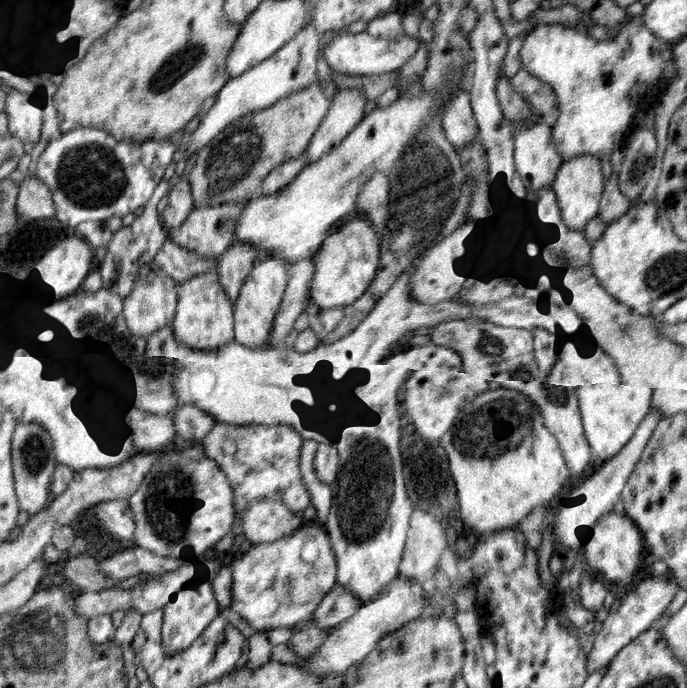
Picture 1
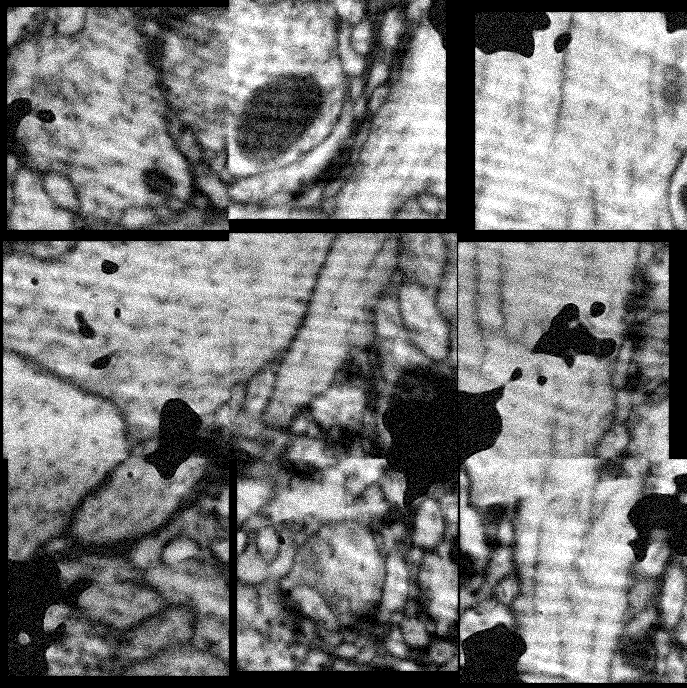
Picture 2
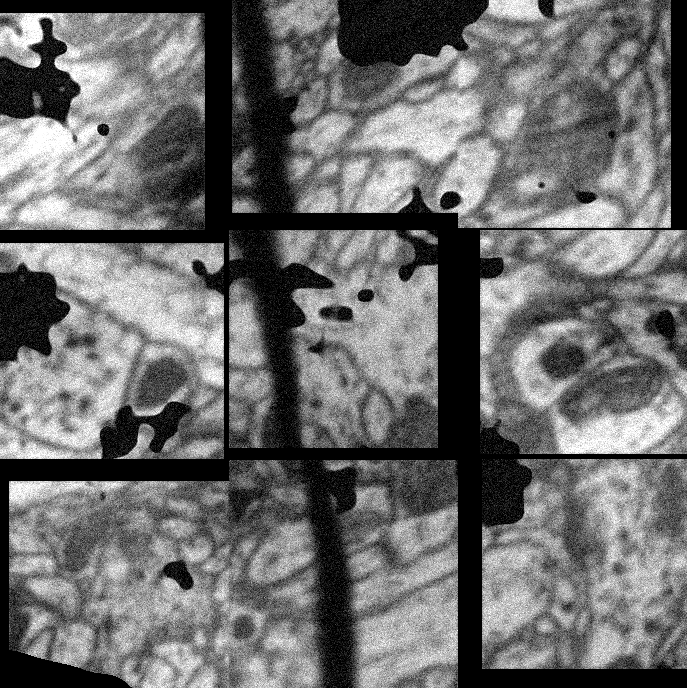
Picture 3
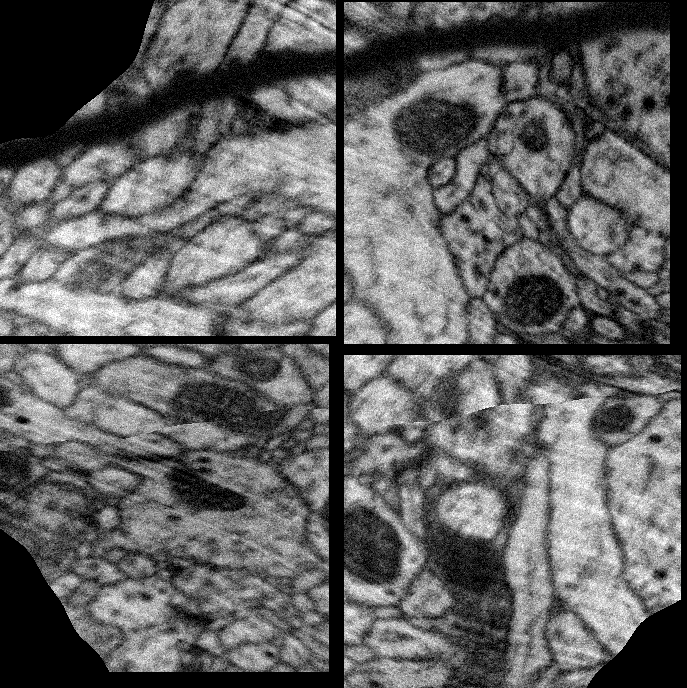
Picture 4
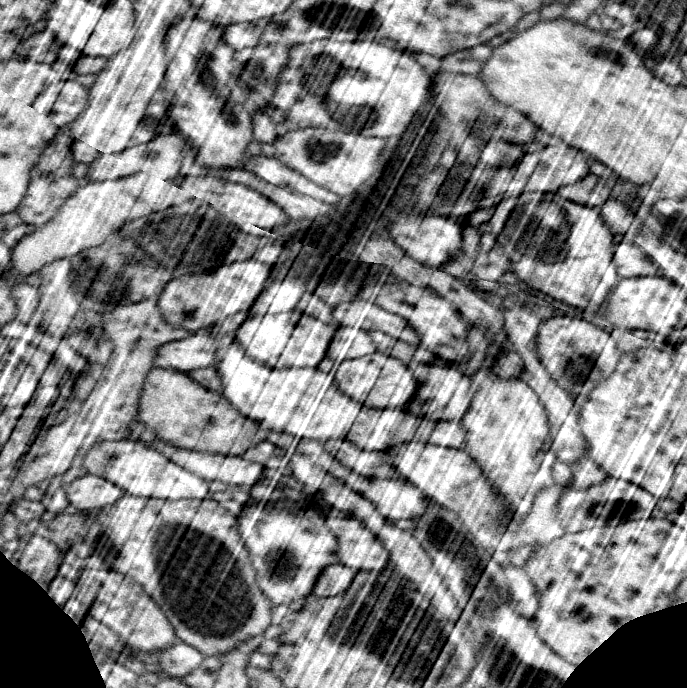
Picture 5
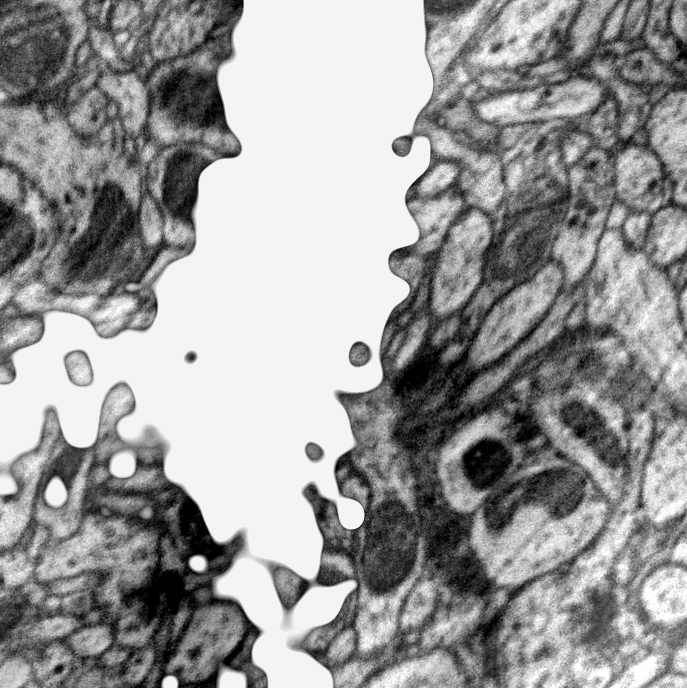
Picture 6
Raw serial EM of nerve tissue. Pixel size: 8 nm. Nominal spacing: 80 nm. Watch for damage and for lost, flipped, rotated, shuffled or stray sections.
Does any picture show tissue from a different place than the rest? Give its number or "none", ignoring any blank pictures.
2

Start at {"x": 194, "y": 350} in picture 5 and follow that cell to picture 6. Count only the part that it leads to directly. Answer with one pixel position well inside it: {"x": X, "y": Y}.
{"x": 443, "y": 177}

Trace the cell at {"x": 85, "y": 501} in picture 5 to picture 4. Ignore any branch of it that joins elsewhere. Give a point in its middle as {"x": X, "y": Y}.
{"x": 117, "y": 480}

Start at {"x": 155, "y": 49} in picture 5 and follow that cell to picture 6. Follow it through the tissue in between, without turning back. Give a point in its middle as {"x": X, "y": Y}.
{"x": 624, "y": 291}

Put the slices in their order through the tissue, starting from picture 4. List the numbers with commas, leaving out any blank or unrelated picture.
4, 1, 3, 6, 5

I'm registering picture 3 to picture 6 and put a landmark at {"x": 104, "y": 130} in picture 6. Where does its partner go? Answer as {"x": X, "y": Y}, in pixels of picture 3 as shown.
{"x": 192, "y": 49}

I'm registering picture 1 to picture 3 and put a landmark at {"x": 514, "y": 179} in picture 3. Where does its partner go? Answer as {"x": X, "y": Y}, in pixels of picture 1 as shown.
{"x": 390, "y": 242}

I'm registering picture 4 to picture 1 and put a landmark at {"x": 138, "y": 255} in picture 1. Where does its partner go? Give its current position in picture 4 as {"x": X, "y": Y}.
{"x": 394, "y": 450}

